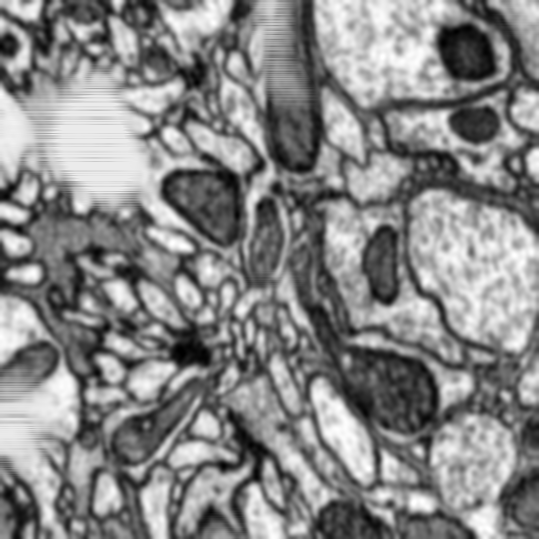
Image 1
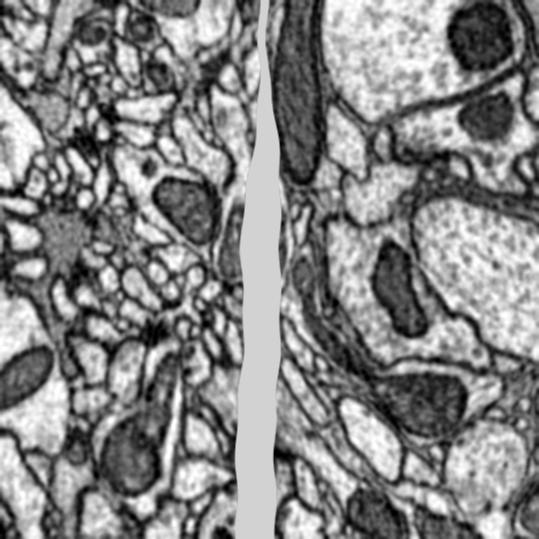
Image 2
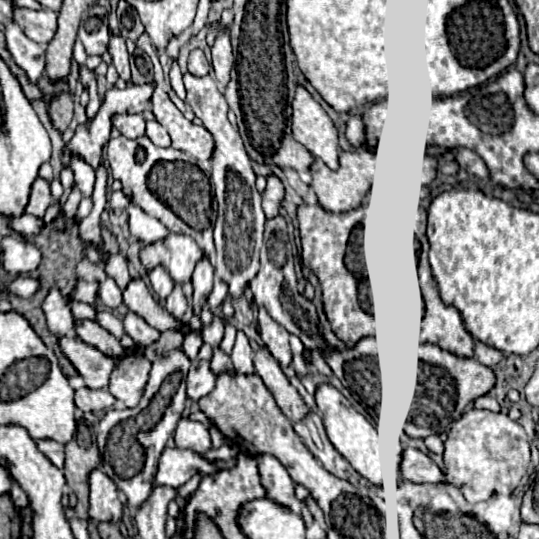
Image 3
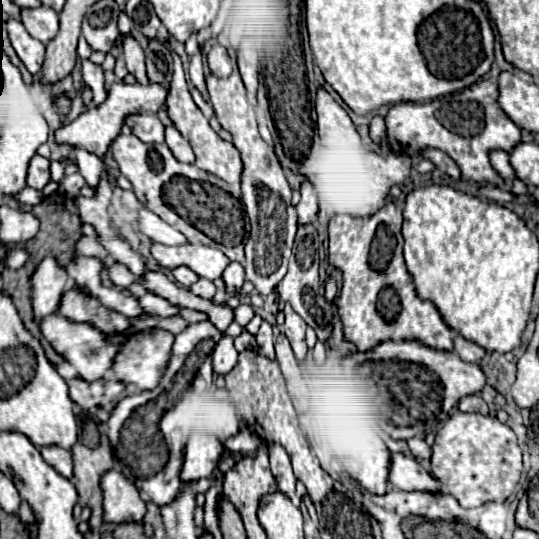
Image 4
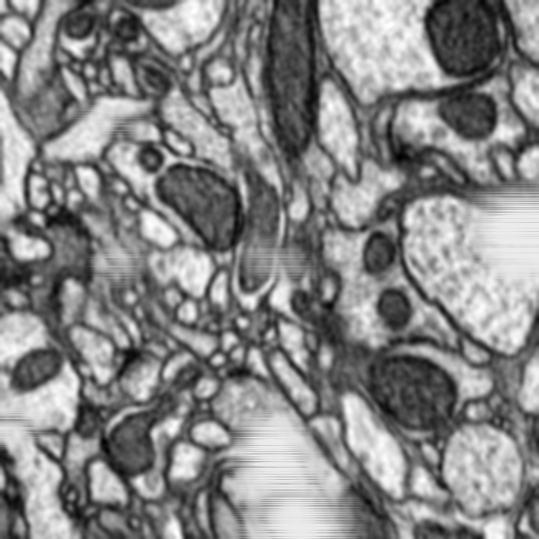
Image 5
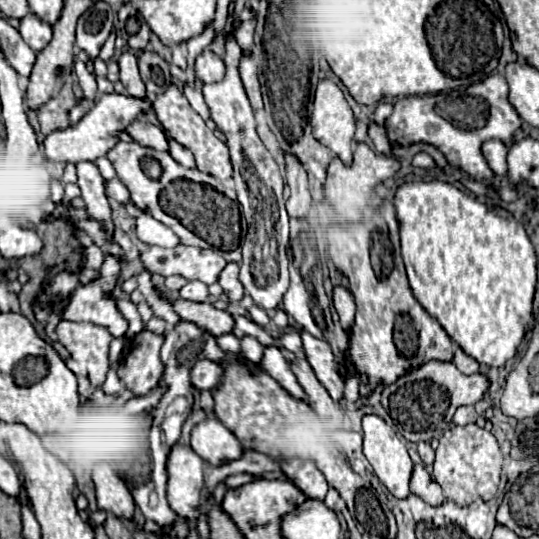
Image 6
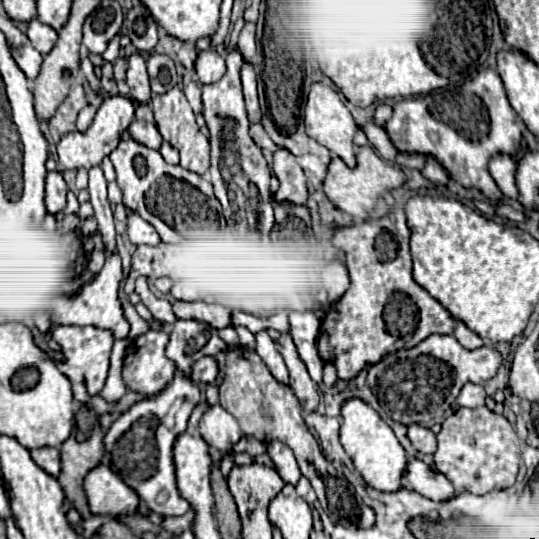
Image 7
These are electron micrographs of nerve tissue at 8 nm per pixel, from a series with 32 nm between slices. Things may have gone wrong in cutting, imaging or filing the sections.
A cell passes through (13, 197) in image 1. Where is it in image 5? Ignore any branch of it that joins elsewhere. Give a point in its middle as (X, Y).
(38, 187)

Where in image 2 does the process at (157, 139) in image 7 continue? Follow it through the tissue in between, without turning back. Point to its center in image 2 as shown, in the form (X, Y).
(142, 136)

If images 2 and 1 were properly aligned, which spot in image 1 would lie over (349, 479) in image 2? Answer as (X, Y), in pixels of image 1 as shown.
(321, 485)

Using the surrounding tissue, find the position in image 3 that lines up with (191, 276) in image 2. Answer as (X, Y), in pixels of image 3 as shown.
(197, 280)

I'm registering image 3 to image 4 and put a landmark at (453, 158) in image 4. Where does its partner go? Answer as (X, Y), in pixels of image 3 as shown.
(482, 158)

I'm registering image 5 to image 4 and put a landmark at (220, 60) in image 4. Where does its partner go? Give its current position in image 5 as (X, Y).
(223, 69)

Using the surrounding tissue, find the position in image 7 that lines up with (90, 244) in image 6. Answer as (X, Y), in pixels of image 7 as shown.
(95, 249)

